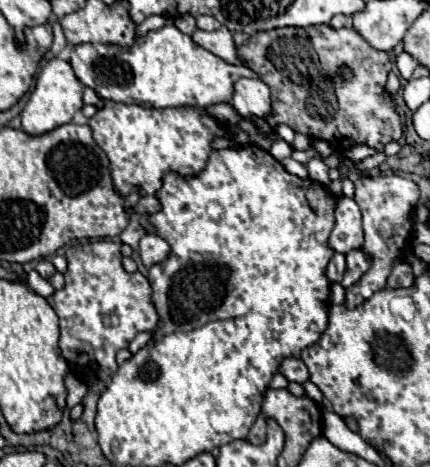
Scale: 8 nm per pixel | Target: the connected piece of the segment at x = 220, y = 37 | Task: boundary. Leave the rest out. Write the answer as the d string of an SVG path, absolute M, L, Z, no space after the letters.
M223 26L219 28L217 32L205 32L205 30L195 30L191 34L193 42L203 46L205 50L209 50L211 54L223 58L225 62L229 64L239 64L237 60L237 50L235 50L235 44L231 40L231 32Z

